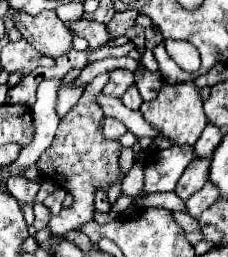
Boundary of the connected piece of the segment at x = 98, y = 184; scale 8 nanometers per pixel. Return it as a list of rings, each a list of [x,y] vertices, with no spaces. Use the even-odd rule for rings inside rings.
[[[101,73],[97,75],[83,91],[83,97],[79,99],[79,103],[63,117],[63,121],[59,123],[59,129],[55,133],[53,143],[49,145],[49,149],[41,155],[37,169],[47,175],[47,177],[59,177],[53,179],[59,187],[63,187],[69,195],[73,195],[73,203],[69,209],[61,211],[57,217],[53,217],[49,221],[49,229],[53,235],[63,235],[71,229],[81,229],[85,223],[93,221],[93,213],[95,213],[95,193],[97,191],[109,191],[111,185],[115,183],[123,183],[125,175],[117,163],[117,157],[121,153],[121,143],[119,141],[109,141],[103,137],[101,133],[101,125],[103,125],[103,111],[99,109],[99,105],[95,103],[95,95],[105,87],[105,83],[109,81],[111,73]]]

